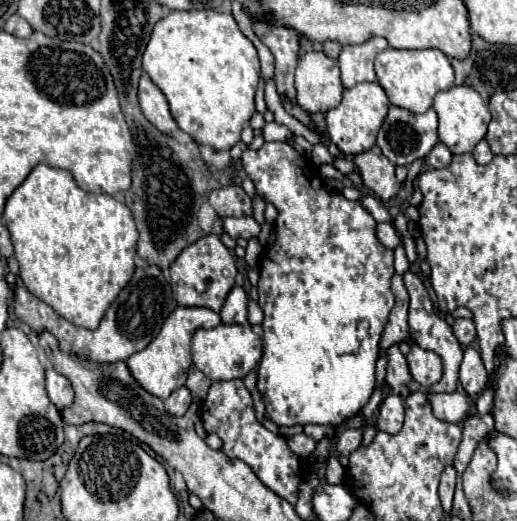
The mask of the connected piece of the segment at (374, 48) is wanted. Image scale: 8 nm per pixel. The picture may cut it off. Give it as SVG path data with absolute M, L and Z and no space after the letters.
M372 37L368 43L362 45L346 45L338 57L342 85L348 89L362 81L376 81L374 59L384 49L388 49L388 43L382 37Z

